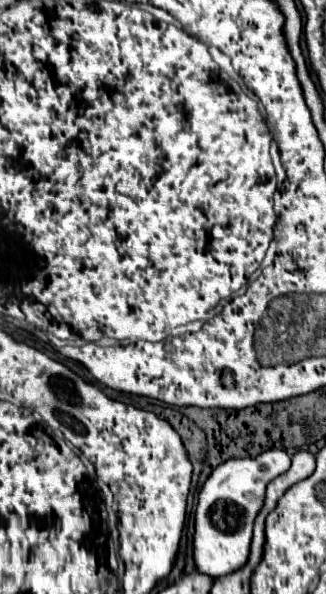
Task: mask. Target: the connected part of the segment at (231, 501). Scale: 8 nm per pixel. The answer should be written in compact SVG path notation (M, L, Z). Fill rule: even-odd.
M268 450L258 458L234 458L222 462L200 490L196 508L194 532L194 560L198 572L212 574L214 578L228 576L248 562L252 528L258 512L264 506L266 486L290 468L290 456L284 450Z

